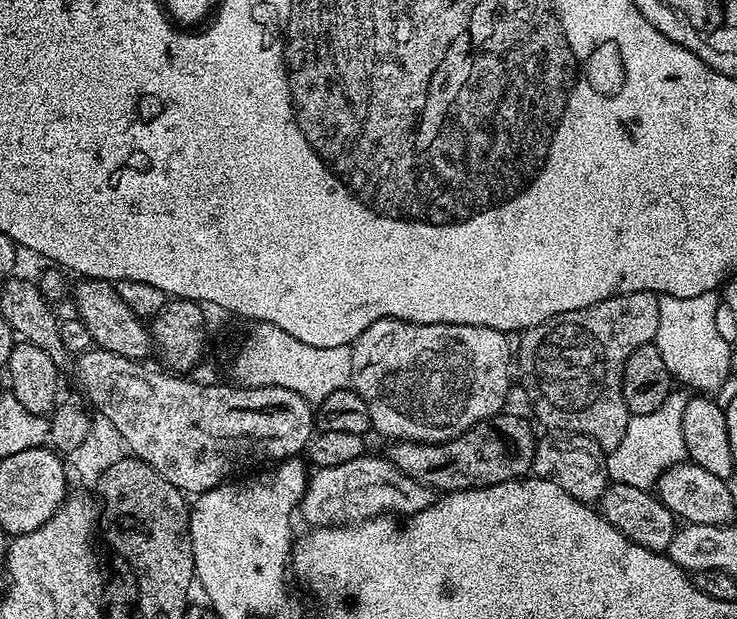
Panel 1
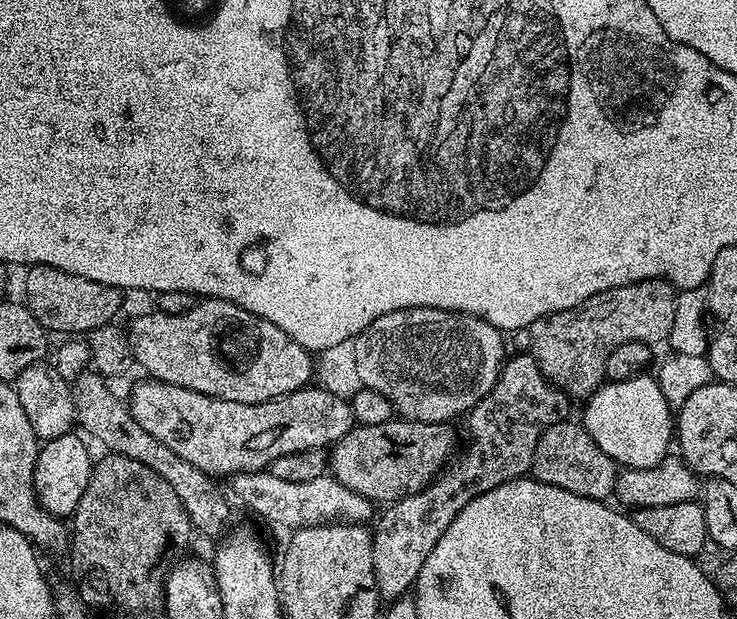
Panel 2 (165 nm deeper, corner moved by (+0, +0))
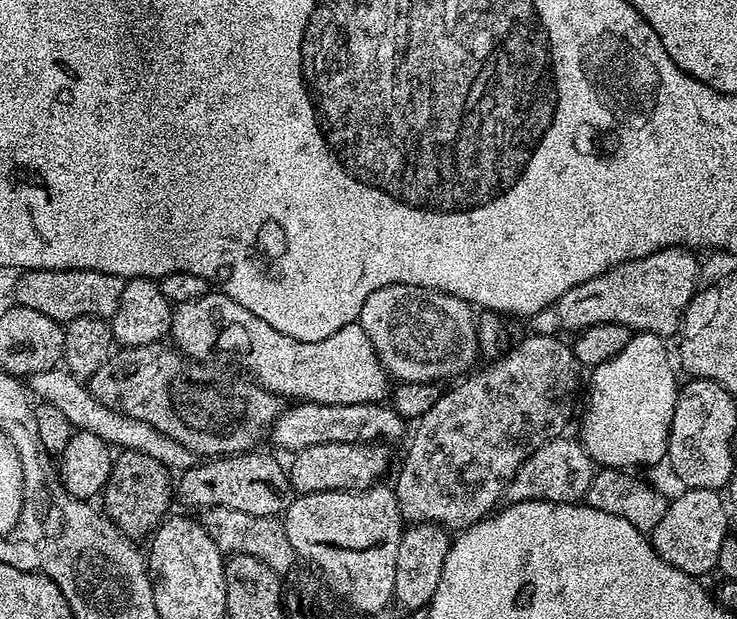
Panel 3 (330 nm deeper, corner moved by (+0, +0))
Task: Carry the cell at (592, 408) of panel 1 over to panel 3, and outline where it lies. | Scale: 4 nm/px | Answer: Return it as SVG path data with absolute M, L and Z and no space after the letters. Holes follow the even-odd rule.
M684 246L659 248L657 252L627 260L588 282L582 282L556 301L554 313L564 328L583 330L599 324L621 324L633 333L652 332L670 338L676 332L692 295L698 289L700 266Z

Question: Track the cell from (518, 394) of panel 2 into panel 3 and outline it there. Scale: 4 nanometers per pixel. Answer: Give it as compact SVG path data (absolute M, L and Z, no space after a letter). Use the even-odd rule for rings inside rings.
M528 336L506 352L489 368L473 371L467 378L453 383L449 392L441 391L438 402L415 425L416 433L408 444L404 465L394 483L401 521L409 525L438 524L449 530L463 530L478 523L501 503L508 483L518 474L522 462L538 446L546 446L546 442L565 435L564 427L576 408L576 391L582 373L571 343L563 344L556 336Z

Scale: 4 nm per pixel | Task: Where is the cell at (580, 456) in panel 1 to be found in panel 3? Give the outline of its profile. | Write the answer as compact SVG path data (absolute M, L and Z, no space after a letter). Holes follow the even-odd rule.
M571 435L557 436L555 440L546 442L546 446L538 446L526 462L514 474L504 491L503 499L508 504L517 504L523 500L545 500L559 504L575 504L583 501L586 490L590 490L590 482L596 477L597 465L579 439L571 440Z

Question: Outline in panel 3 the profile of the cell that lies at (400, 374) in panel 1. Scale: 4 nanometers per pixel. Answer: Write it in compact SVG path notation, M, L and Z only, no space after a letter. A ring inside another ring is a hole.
M382 286L366 298L358 322L366 330L382 366L396 382L452 382L463 377L473 367L476 356L481 355L476 333L478 316L473 305L449 292L435 292L431 286Z

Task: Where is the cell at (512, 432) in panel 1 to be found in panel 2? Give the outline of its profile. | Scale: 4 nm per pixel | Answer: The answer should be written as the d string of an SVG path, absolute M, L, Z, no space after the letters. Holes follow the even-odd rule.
M403 418L387 420L382 422L382 426L361 424L353 427L352 431L345 434L337 444L331 445L330 474L335 480L342 482L342 486L362 494L373 502L379 502L379 500L391 502L401 500L410 494L418 494L431 480L436 479L436 475L445 464L449 463L450 457L457 451L456 432L452 427L451 423L431 424Z

